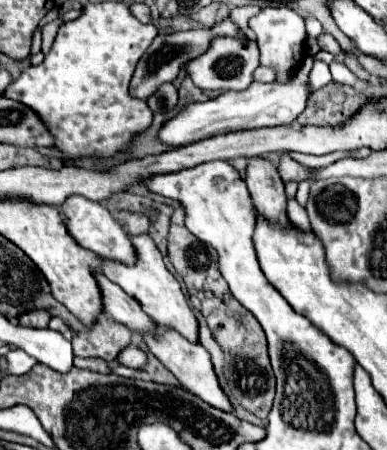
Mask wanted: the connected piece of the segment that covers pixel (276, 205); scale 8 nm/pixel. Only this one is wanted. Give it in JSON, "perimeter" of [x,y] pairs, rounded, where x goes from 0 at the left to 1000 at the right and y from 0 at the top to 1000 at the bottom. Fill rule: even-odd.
{"perimeter":[[[646,349],[630,402],[651,433],[656,464],[693,491],[739,500],[739,429],[718,376],[677,349]]]}

